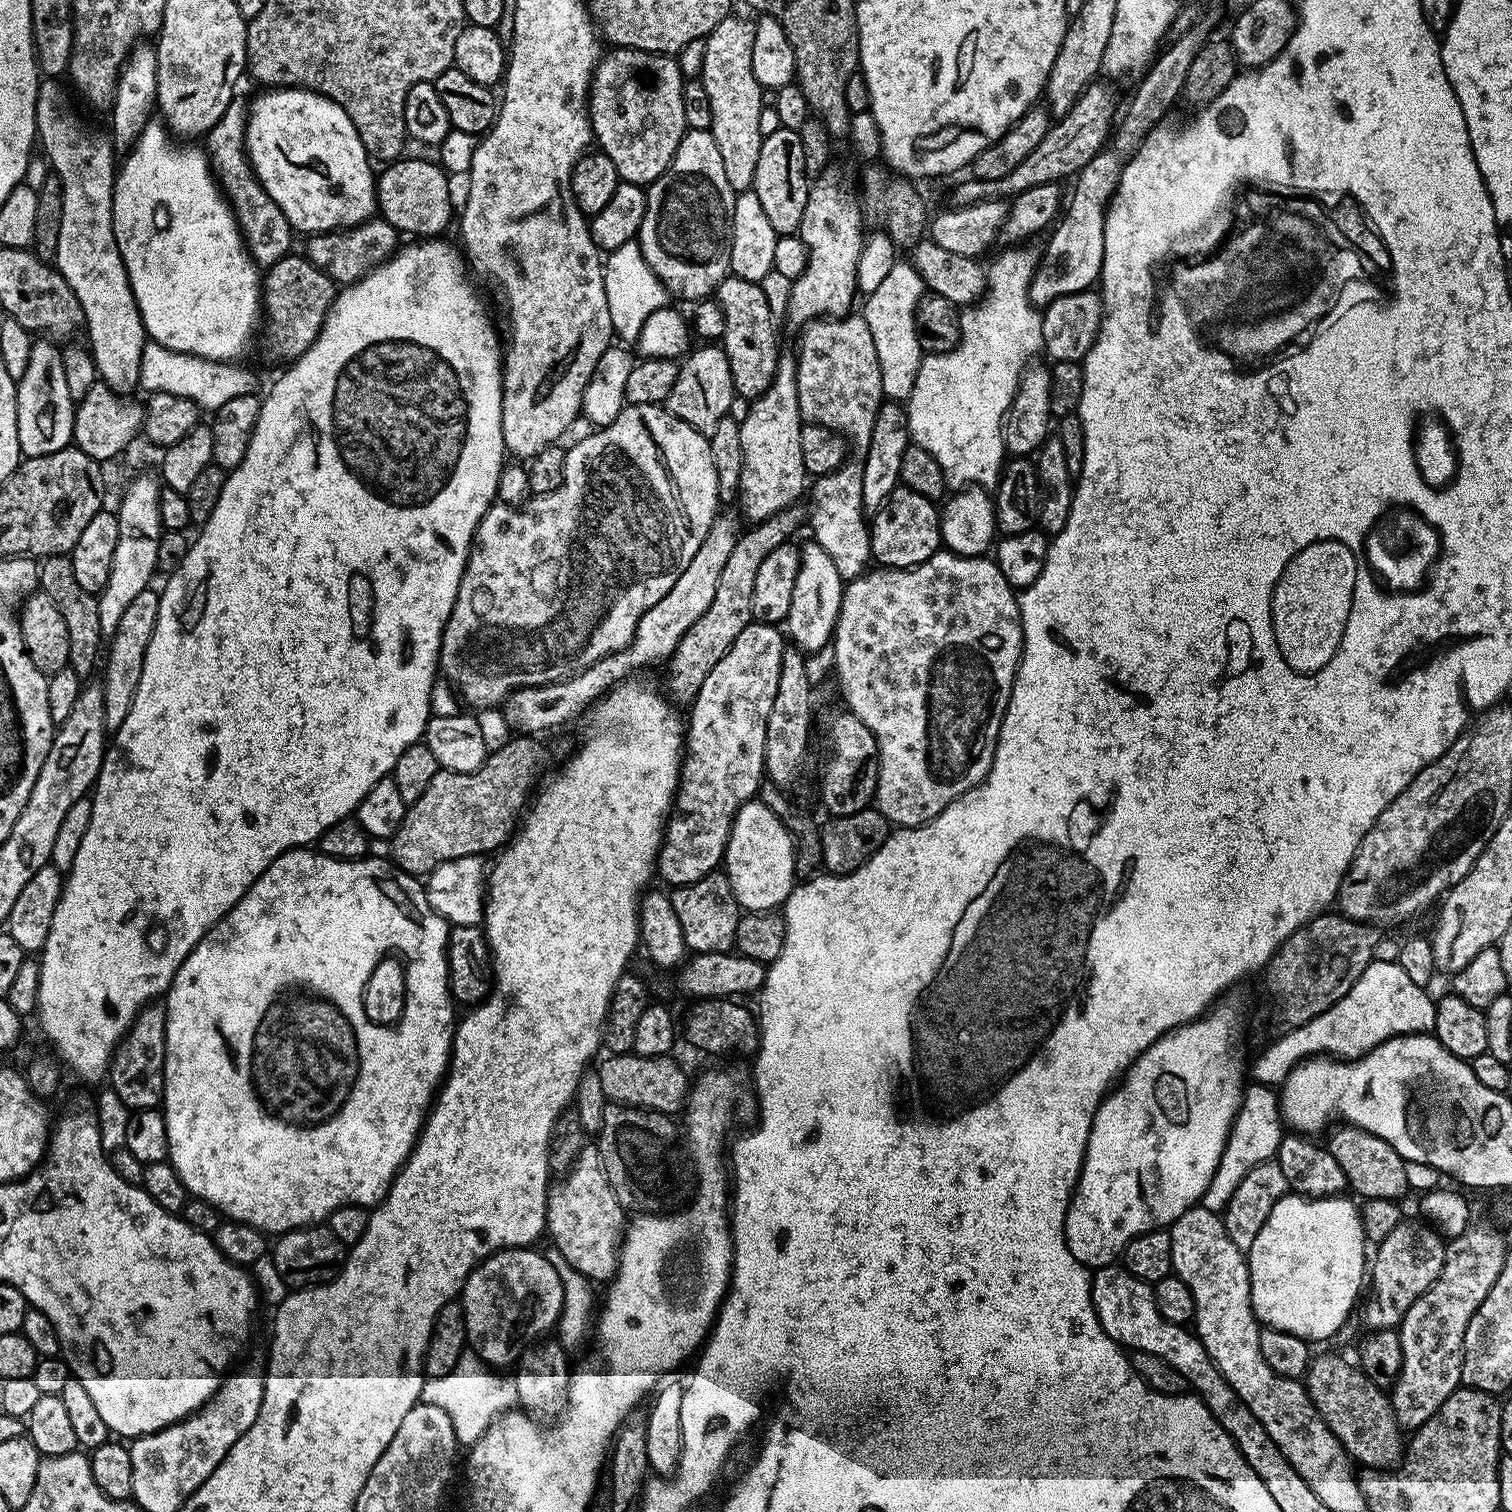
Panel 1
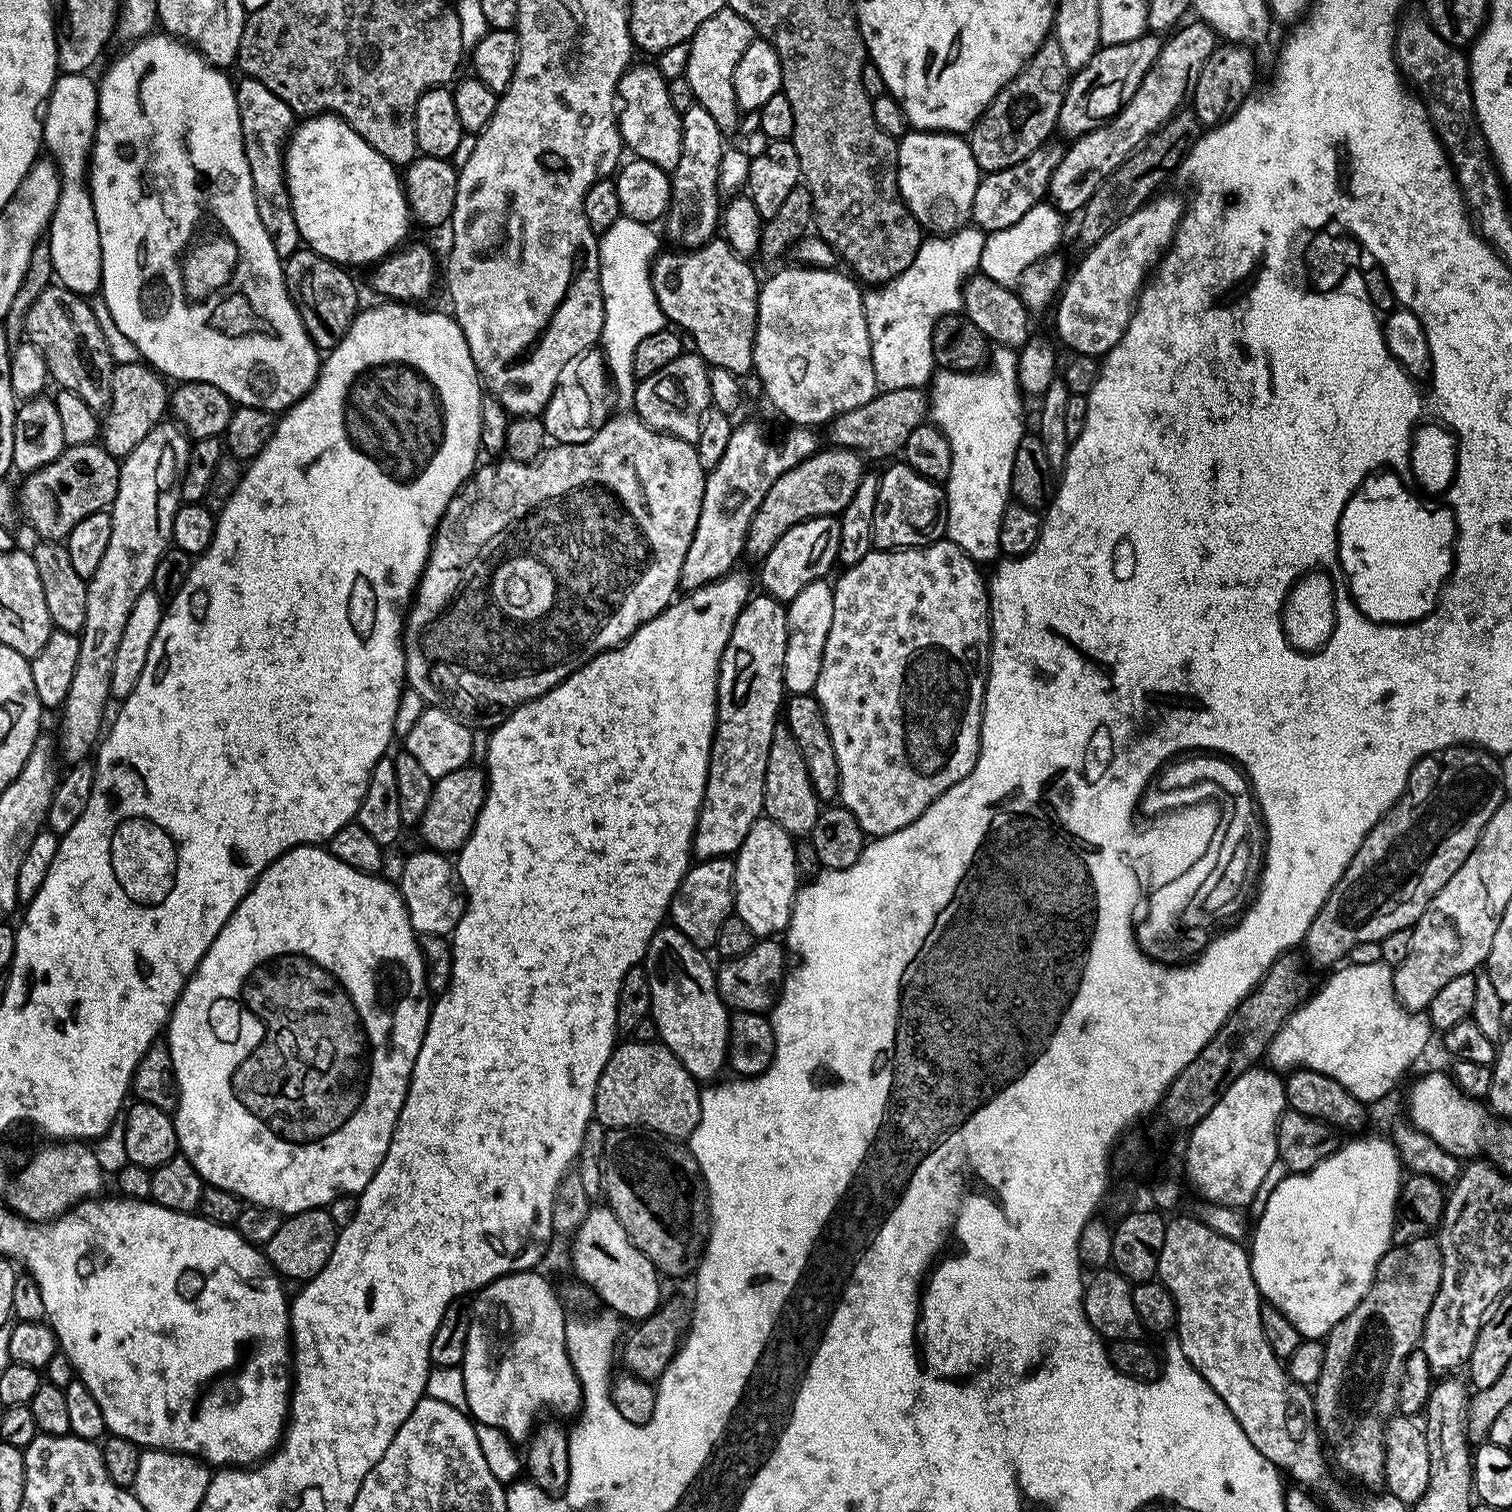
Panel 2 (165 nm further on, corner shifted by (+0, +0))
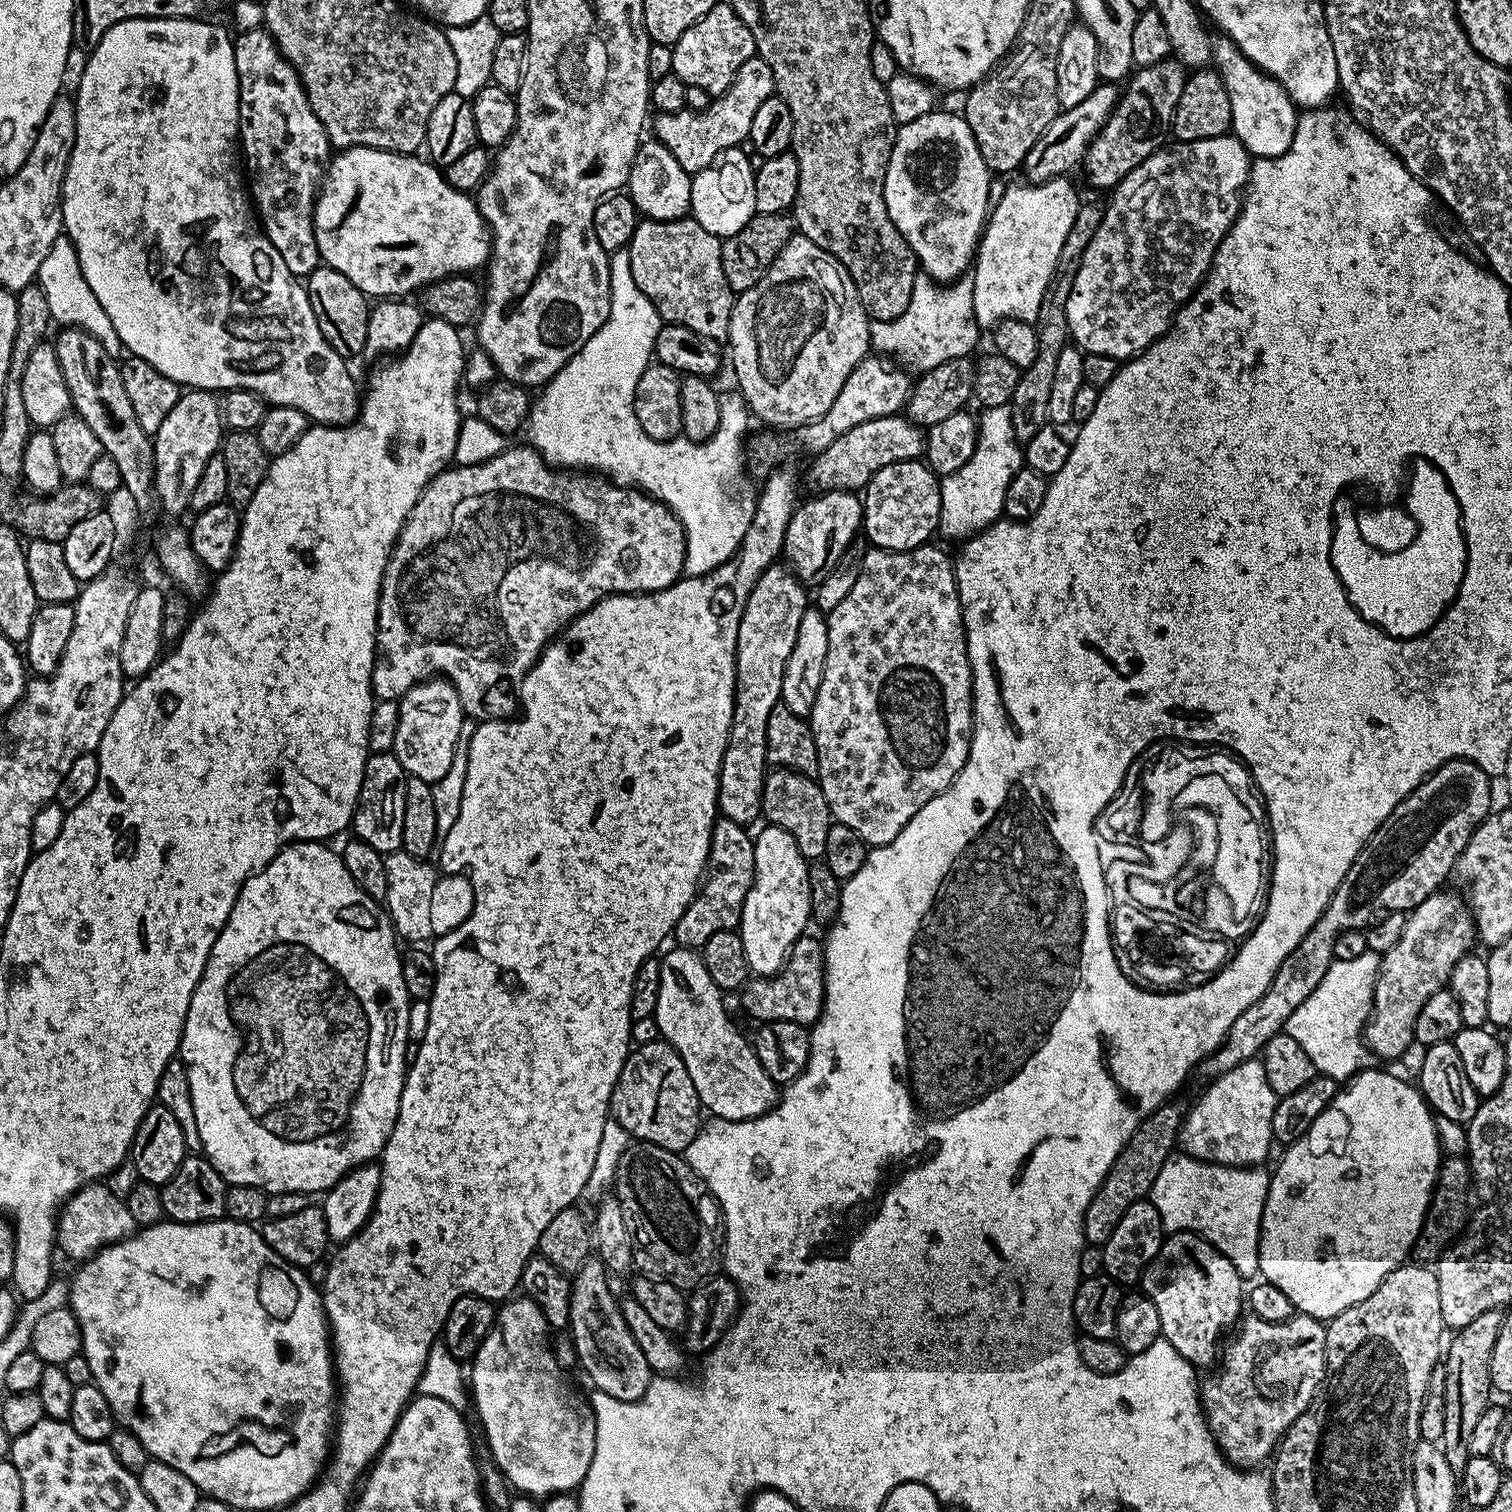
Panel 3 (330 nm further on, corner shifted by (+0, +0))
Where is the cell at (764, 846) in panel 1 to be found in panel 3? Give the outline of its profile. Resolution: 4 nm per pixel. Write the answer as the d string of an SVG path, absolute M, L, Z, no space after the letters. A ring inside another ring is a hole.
M764 826L754 836L754 878L750 890L746 894L746 902L742 906L739 933L742 938L742 950L746 950L746 962L752 972L783 969L792 947L798 937L805 935L808 915L812 912L812 888L807 884L809 861L798 850L794 838L786 834L786 830Z

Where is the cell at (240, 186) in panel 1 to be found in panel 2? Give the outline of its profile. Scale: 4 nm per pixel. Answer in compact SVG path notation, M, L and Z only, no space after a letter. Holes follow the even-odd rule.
M247 78L241 81L236 84L236 97L246 162L250 162L250 174L254 178L258 214L262 218L262 226L266 226L274 242L274 250L281 258L287 258L302 246L300 227L292 211L292 199L288 196L288 180L284 176L284 153L294 131L294 113L290 106L286 106L286 102L282 102L282 98L278 98L278 94L266 90L262 82Z

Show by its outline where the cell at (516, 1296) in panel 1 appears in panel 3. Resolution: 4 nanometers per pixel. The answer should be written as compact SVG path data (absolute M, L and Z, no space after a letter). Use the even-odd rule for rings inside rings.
M527 1298L516 1299L509 1299L496 1308L496 1318L492 1323L492 1329L486 1334L482 1346L478 1349L470 1364L470 1367L472 1367L472 1376L470 1372L470 1392L472 1388L472 1396L476 1399L476 1412L480 1415L480 1424L484 1427L484 1436L488 1439L488 1448L492 1451L492 1456L496 1459L497 1466L504 1471L505 1478L520 1491L517 1493L528 1498L547 1498L556 1493L571 1493L573 1490L579 1489L581 1482L586 1478L586 1470L590 1470L590 1462L594 1458L594 1446L596 1445L596 1421L589 1401L587 1399L579 1400L576 1397L575 1390L568 1385L568 1380L564 1377L564 1372L560 1369L560 1364L556 1361L556 1356L552 1353L551 1346L548 1345L550 1329L542 1310L533 1300Z

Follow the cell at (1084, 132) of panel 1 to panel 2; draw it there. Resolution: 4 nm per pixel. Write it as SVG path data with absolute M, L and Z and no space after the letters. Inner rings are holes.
M1145 34L1134 38L1134 42L1121 44L1105 44L1090 58L1084 68L1075 69L1069 79L1068 89L1060 111L1059 131L1065 132L1068 138L1077 138L1092 132L1117 116L1130 98L1134 98L1134 90L1142 82L1142 78L1154 66L1154 58L1160 53L1161 37L1156 34Z

